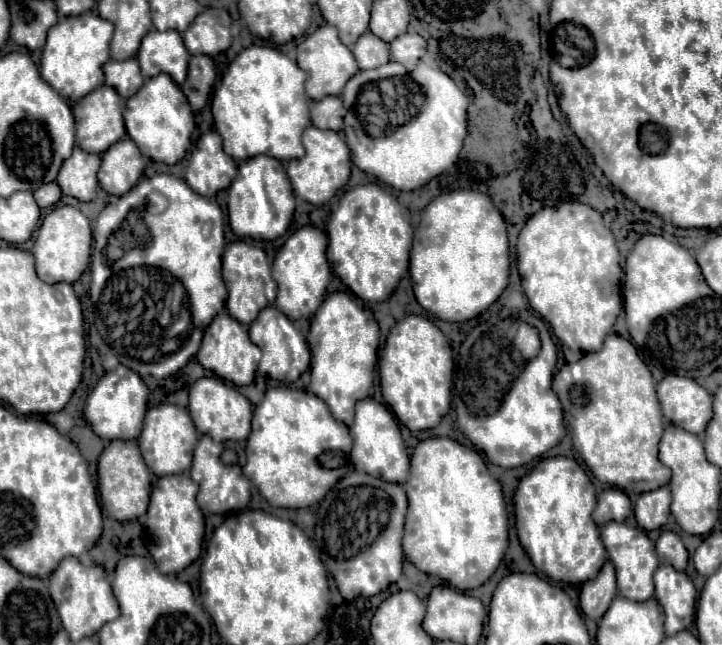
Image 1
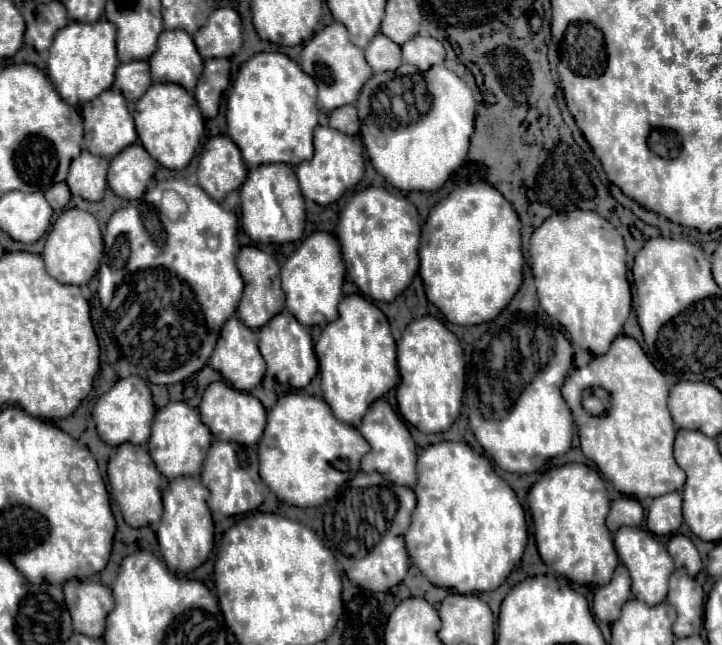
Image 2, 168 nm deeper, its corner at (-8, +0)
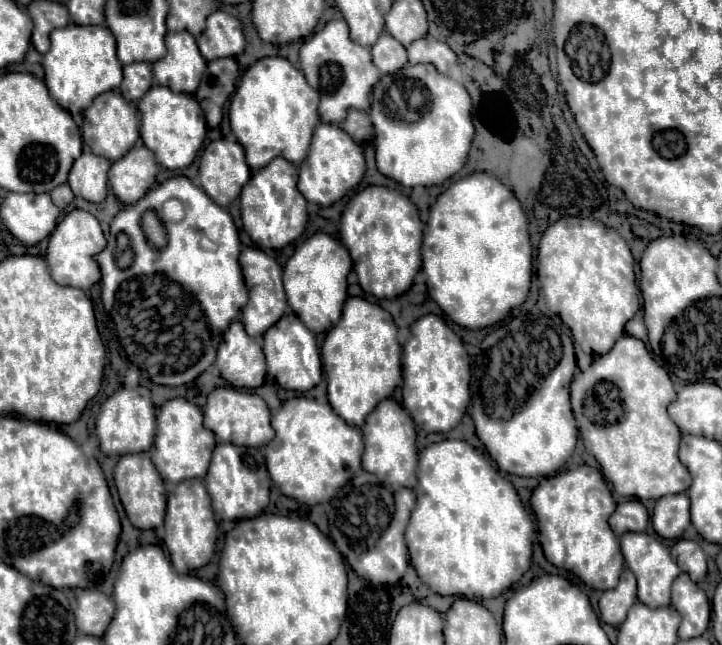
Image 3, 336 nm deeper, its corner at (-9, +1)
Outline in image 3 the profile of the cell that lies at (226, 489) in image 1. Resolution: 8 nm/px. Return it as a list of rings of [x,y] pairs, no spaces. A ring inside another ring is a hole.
[[[217,444],[211,456],[211,466],[205,476],[205,486],[211,496],[213,512],[227,516],[229,520],[243,520],[261,514],[269,504],[271,480],[267,476],[265,460],[259,450],[239,448],[235,444]]]

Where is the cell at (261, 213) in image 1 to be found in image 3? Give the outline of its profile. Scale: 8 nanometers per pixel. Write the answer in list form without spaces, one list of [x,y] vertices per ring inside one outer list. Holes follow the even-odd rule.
[[[275,158],[265,168],[257,170],[247,186],[243,186],[239,200],[243,228],[261,248],[283,248],[305,232],[307,200],[297,190],[297,168],[285,158]]]

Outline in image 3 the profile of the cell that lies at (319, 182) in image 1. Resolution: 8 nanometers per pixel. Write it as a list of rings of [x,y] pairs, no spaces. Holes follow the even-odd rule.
[[[321,122],[311,140],[311,150],[307,160],[299,168],[299,190],[301,194],[319,206],[331,206],[333,202],[341,200],[351,188],[355,188],[365,174],[365,160],[361,146],[343,132],[337,124]]]

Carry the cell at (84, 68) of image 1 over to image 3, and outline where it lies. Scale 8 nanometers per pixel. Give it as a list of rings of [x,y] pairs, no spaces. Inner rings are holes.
[[[69,24],[65,28],[57,28],[51,32],[51,50],[43,58],[45,82],[51,90],[51,96],[69,110],[75,120],[83,114],[87,106],[91,106],[93,98],[119,88],[123,78],[123,66],[117,60],[115,36],[107,26],[79,26]]]

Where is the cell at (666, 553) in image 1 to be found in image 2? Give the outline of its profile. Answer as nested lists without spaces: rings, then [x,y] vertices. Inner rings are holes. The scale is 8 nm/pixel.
[[[674,535],[668,543],[668,553],[674,559],[676,567],[686,567],[690,577],[696,577],[702,569],[702,561],[694,543],[684,535]]]

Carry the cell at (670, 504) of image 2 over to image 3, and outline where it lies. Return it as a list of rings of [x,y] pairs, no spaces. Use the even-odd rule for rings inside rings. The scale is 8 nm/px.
[[[685,492],[663,496],[657,500],[653,510],[653,530],[663,538],[681,538],[689,526],[689,498]]]

